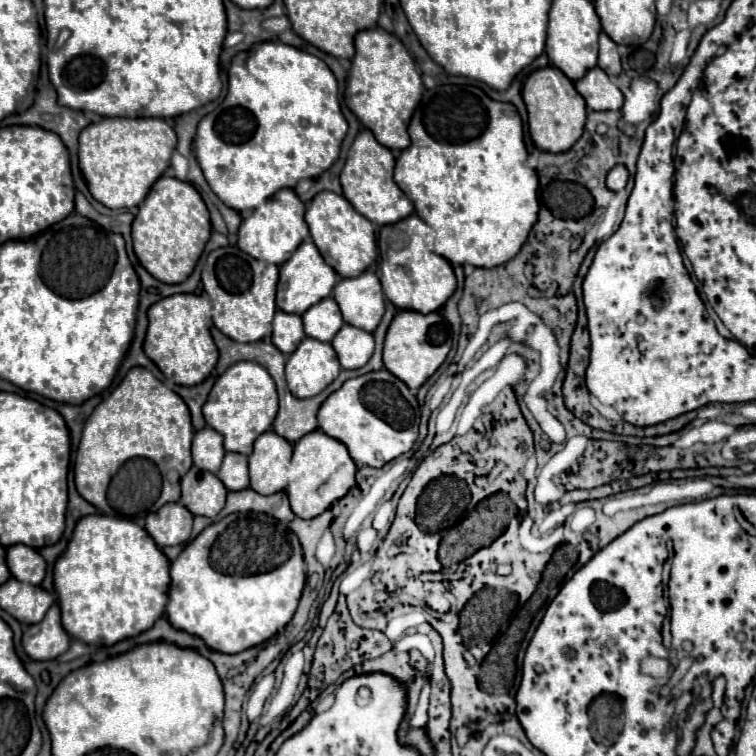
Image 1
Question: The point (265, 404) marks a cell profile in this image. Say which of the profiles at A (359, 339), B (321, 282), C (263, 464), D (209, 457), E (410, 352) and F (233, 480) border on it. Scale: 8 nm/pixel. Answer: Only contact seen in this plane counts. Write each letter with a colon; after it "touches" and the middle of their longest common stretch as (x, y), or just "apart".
A: apart
B: apart
C: touches (256, 438)
D: touches (219, 434)
E: apart
F: touches (237, 452)

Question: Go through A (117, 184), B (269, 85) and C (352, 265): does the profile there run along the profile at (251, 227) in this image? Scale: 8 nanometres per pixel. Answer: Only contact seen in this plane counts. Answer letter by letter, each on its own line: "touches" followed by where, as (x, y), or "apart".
A: apart
B: touches (264, 202)
C: touches (305, 221)

